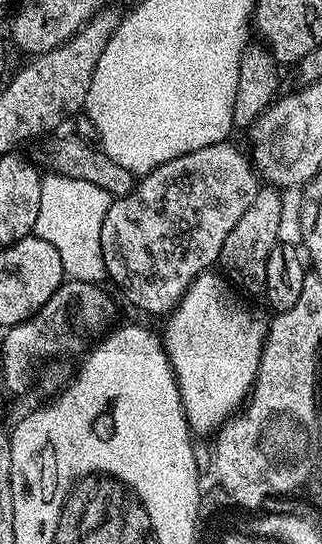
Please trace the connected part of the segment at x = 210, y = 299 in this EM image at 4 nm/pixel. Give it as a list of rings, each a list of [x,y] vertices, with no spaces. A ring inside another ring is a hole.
[[[218,273],[199,274],[166,319],[167,327],[161,330],[163,348],[179,385],[183,415],[196,435],[211,436],[220,430],[246,403],[259,375],[268,323],[243,306],[242,300]]]

